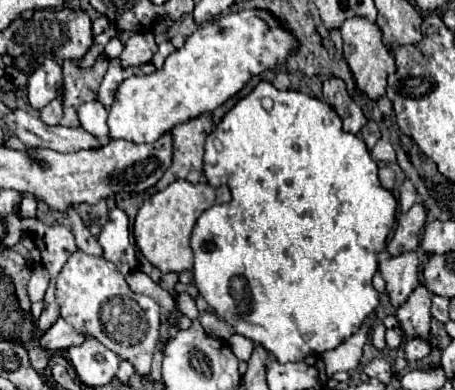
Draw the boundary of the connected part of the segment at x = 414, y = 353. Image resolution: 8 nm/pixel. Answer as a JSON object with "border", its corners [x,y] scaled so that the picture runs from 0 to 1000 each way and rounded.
{"border":[[[905,867],[892,877],[892,918],[897,923],[927,923],[927,918],[945,913],[945,903],[949,903],[949,887],[936,872]]]}

